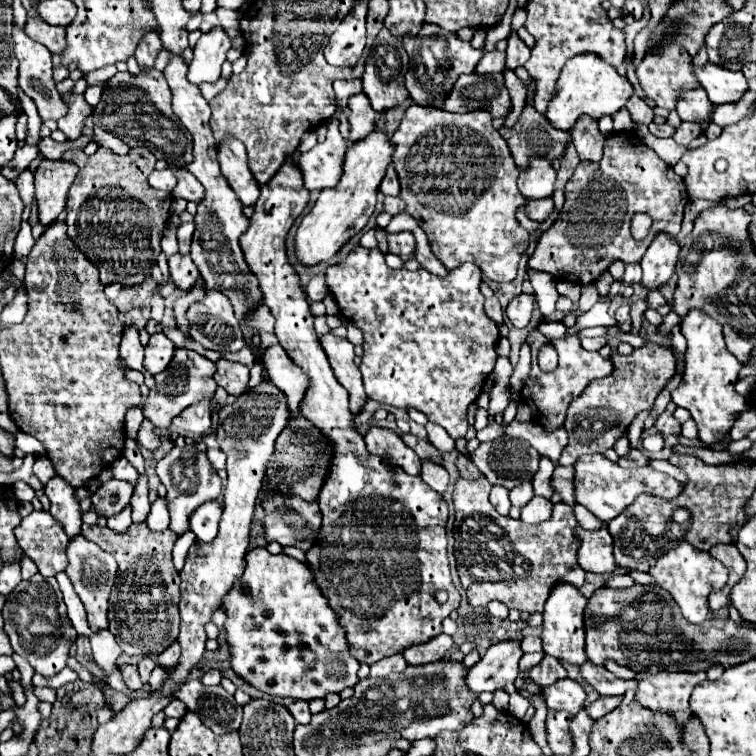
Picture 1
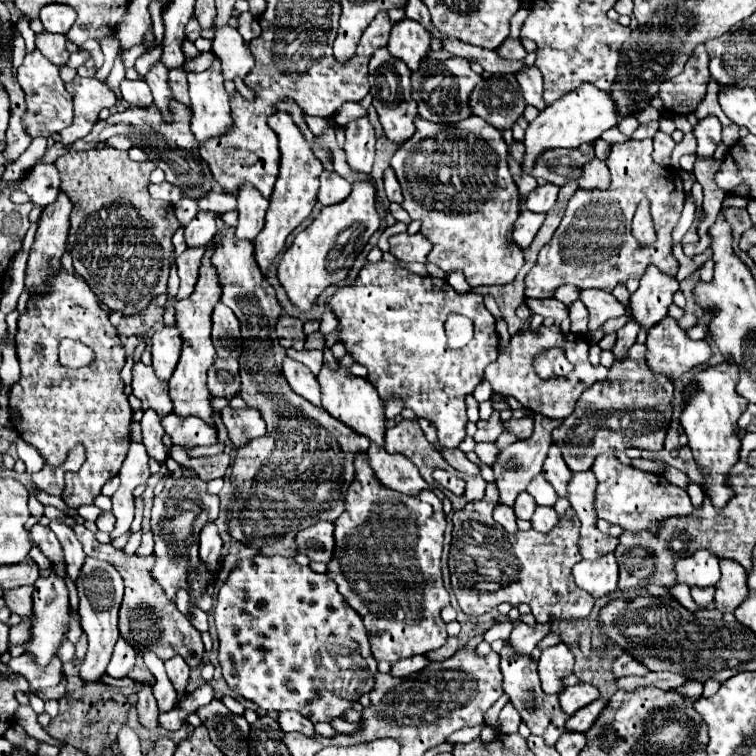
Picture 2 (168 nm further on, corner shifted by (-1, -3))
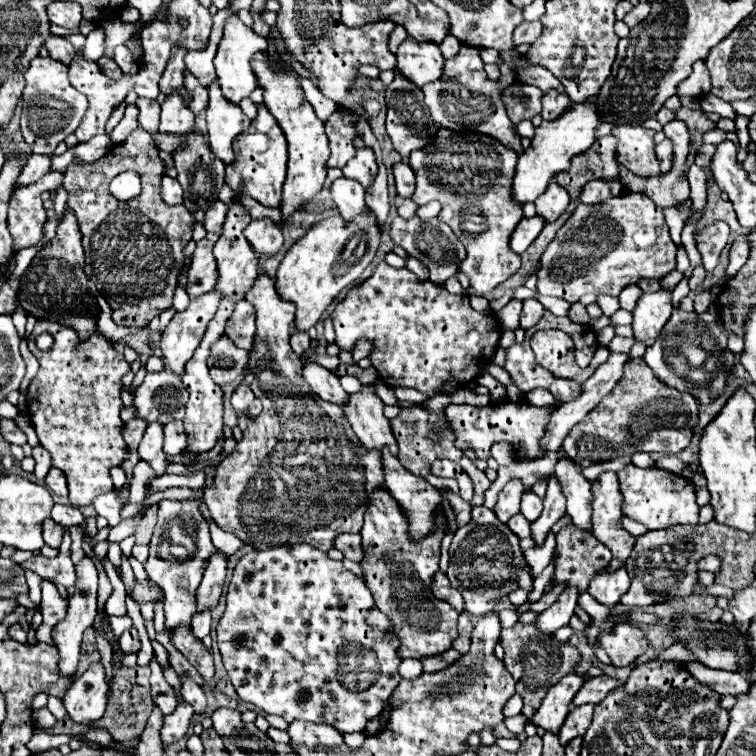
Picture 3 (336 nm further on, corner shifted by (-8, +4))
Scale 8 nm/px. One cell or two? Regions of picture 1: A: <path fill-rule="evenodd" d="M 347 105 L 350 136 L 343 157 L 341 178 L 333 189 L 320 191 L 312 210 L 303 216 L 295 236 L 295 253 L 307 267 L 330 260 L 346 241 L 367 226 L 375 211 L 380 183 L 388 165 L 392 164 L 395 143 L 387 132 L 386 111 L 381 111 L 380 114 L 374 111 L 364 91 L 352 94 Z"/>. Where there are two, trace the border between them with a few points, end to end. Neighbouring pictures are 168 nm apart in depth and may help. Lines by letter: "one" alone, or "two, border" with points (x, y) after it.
A: two, border (380, 114), (375, 122), (374, 129), (368, 135), (361, 140), (348, 142)

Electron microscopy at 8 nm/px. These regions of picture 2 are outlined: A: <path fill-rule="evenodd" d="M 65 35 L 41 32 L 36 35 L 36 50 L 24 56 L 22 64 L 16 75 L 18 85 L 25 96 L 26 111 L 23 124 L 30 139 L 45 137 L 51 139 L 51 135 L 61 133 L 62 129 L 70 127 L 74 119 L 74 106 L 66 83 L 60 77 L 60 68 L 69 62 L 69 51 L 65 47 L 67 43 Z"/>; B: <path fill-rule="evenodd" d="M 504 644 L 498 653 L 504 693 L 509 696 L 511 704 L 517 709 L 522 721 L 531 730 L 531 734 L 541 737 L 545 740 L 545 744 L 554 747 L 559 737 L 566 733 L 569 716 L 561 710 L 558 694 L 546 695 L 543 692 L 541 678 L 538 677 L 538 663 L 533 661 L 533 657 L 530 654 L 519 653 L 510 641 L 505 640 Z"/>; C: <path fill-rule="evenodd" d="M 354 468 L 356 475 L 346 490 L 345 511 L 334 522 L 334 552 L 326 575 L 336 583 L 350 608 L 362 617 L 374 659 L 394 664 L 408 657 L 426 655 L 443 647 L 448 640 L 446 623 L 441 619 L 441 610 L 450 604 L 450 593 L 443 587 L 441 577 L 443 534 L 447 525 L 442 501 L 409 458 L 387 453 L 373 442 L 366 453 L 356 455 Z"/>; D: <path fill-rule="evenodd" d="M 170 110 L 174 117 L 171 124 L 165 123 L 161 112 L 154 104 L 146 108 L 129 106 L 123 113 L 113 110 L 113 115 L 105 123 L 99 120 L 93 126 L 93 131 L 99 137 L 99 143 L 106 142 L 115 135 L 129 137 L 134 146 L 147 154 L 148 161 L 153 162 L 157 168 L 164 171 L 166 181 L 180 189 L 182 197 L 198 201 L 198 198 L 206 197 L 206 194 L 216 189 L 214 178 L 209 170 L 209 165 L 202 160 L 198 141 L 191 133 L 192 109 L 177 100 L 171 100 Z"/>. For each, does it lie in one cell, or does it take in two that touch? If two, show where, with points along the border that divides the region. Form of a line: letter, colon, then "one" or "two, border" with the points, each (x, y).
A: two, border (36, 50), (48, 58), (60, 67)
B: one
C: two, border (366, 453), (372, 474), (385, 486), (407, 495), (415, 495), (424, 488), (429, 488)
D: one

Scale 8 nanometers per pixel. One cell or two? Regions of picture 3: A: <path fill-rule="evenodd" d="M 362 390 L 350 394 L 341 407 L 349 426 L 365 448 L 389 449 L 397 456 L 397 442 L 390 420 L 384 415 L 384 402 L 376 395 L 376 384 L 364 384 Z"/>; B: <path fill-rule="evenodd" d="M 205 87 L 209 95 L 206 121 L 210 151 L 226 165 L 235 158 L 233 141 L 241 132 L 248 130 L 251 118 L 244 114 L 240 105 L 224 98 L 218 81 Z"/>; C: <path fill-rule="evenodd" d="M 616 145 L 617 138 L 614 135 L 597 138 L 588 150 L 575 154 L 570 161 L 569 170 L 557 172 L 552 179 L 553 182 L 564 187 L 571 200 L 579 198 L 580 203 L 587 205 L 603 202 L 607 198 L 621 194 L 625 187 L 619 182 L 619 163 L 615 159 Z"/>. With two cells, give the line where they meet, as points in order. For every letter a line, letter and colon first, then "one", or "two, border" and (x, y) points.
A: one
B: one
C: two, border (618, 179), (615, 177), (600, 177), (589, 180), (580, 189), (579, 197)

